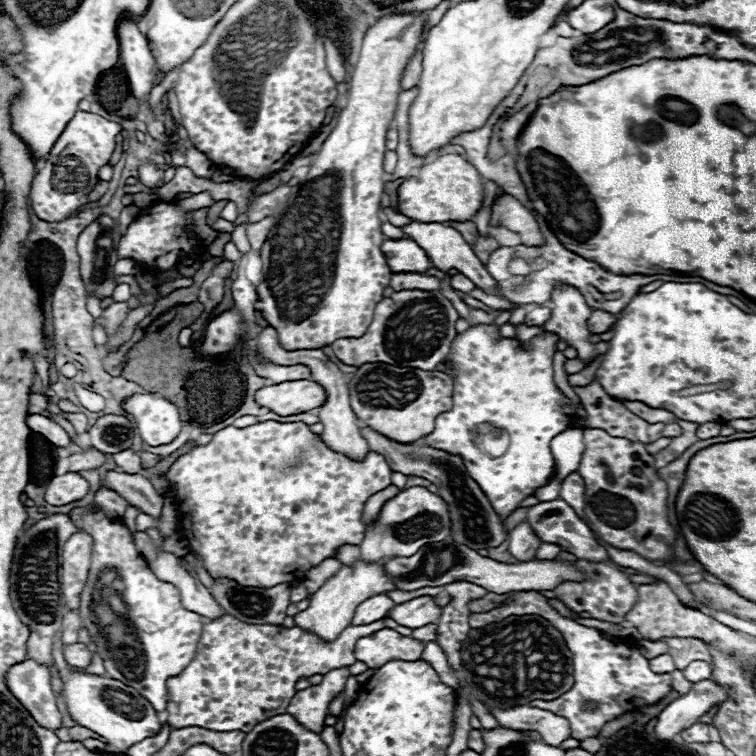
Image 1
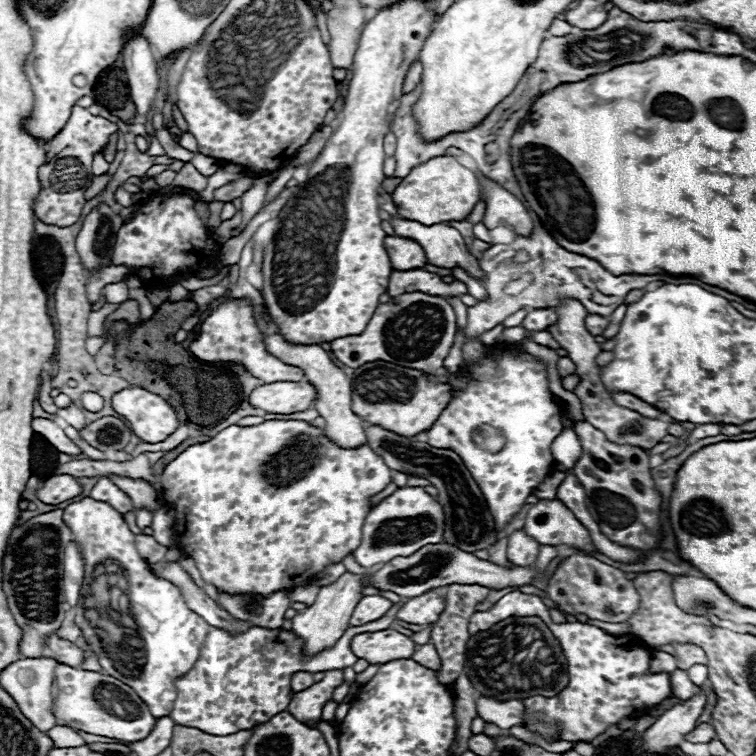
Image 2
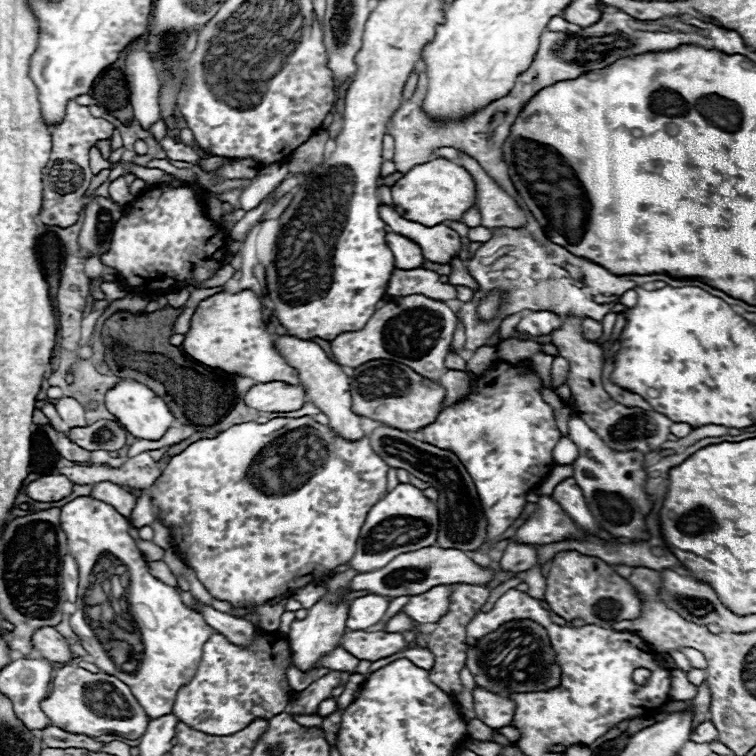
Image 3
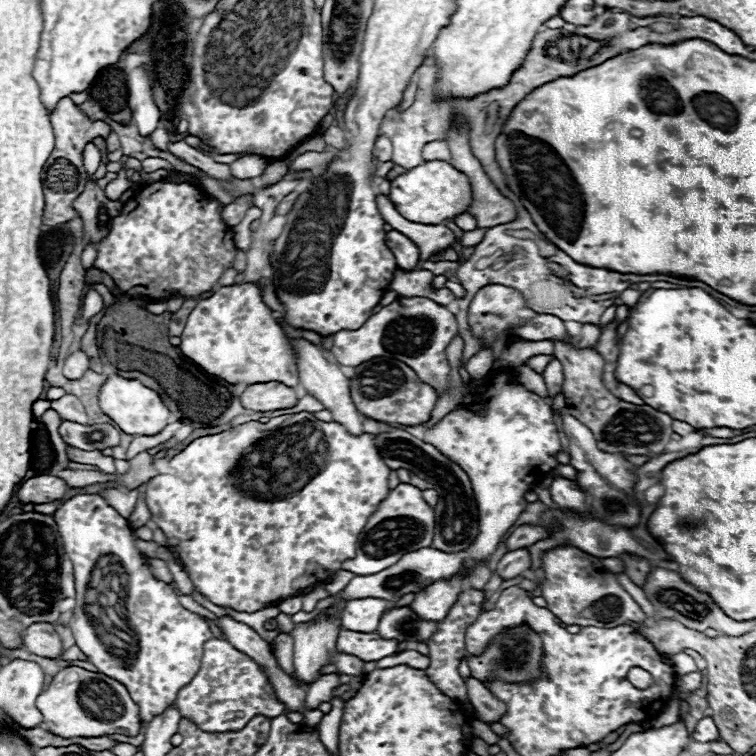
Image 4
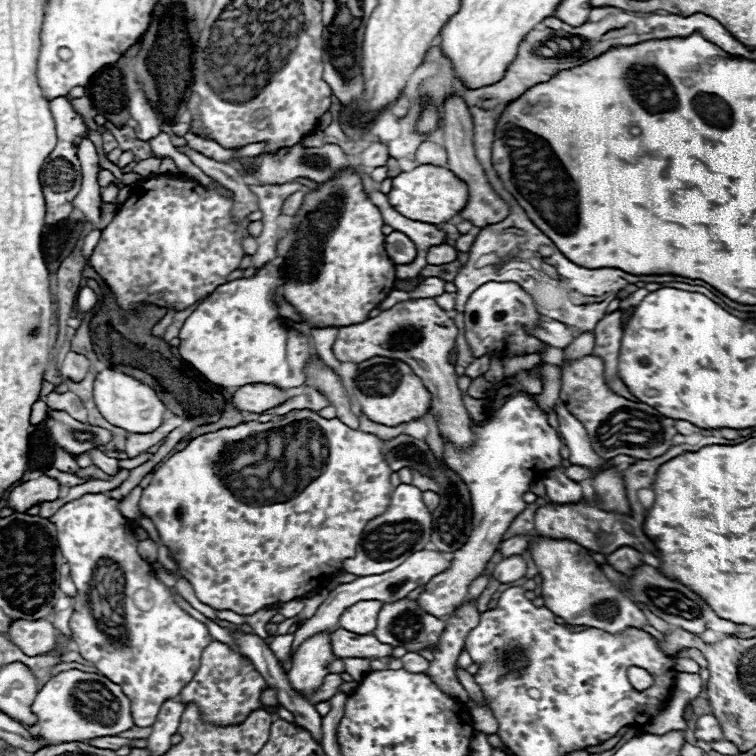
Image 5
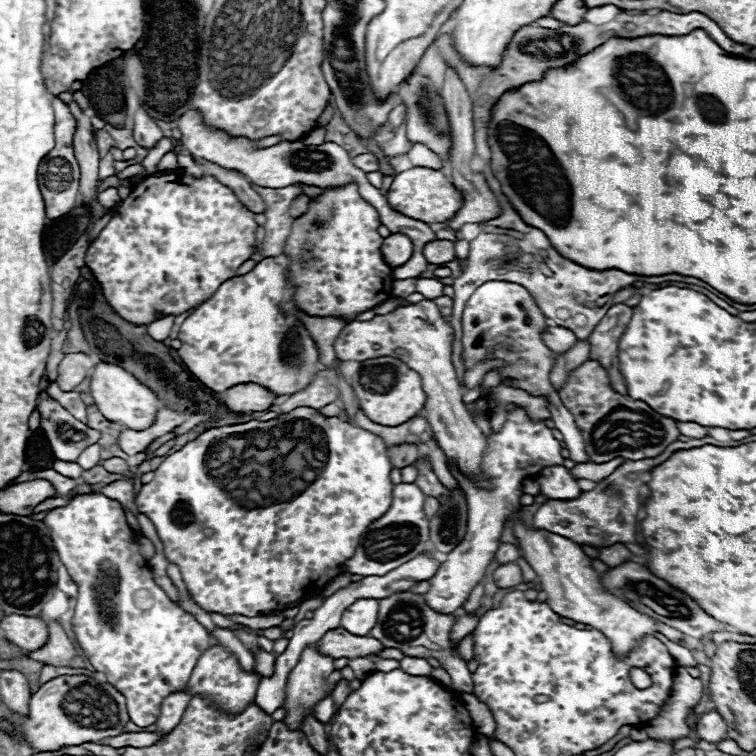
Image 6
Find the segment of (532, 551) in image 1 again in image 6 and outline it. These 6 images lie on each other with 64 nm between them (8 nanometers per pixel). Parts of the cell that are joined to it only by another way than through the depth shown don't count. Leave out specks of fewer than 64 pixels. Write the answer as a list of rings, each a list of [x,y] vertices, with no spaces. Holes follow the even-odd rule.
[[[510,562],[510,564],[502,564],[494,570],[494,582],[500,586],[500,588],[514,588],[516,584],[522,582],[522,570],[516,562]]]

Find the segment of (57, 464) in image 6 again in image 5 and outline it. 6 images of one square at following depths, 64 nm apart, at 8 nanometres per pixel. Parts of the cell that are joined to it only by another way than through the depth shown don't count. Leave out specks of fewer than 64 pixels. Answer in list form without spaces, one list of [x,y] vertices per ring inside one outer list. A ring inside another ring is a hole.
[[[60,446],[54,448],[54,466],[62,472],[76,472],[76,468],[78,468],[76,460],[70,454],[66,454]]]

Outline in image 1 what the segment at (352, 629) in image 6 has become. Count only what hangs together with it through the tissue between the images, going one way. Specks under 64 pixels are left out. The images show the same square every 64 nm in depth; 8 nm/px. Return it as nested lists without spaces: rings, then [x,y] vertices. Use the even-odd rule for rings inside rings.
[[[376,594],[368,600],[364,600],[362,604],[358,604],[352,624],[370,624],[376,620],[382,620],[388,616],[388,612],[394,608],[394,600],[388,598],[386,594]]]

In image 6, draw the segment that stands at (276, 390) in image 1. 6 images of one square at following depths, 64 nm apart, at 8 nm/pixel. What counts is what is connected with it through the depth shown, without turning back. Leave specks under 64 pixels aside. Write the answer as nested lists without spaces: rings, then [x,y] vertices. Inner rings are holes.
[[[238,384],[224,392],[222,400],[232,412],[264,412],[276,402],[276,394],[258,384]]]

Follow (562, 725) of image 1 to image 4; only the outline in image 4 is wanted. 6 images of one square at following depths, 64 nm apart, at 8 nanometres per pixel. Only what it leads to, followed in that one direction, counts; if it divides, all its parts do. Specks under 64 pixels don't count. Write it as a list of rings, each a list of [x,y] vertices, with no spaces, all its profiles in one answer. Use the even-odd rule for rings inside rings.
[[[468,678],[466,680],[468,686],[468,696],[470,702],[474,706],[474,710],[478,712],[478,716],[484,722],[500,722],[500,718],[506,712],[506,704],[500,702],[484,684],[480,684],[476,678]]]

